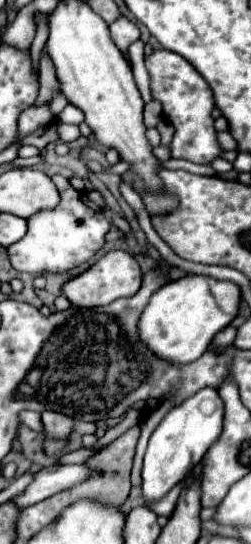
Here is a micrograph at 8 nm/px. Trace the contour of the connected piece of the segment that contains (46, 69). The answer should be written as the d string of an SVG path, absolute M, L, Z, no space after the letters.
M41 56L41 76L39 76L39 96L35 100L35 106L43 106L49 104L53 100L55 94L61 94L57 76L55 76L55 68L51 64L49 58Z

